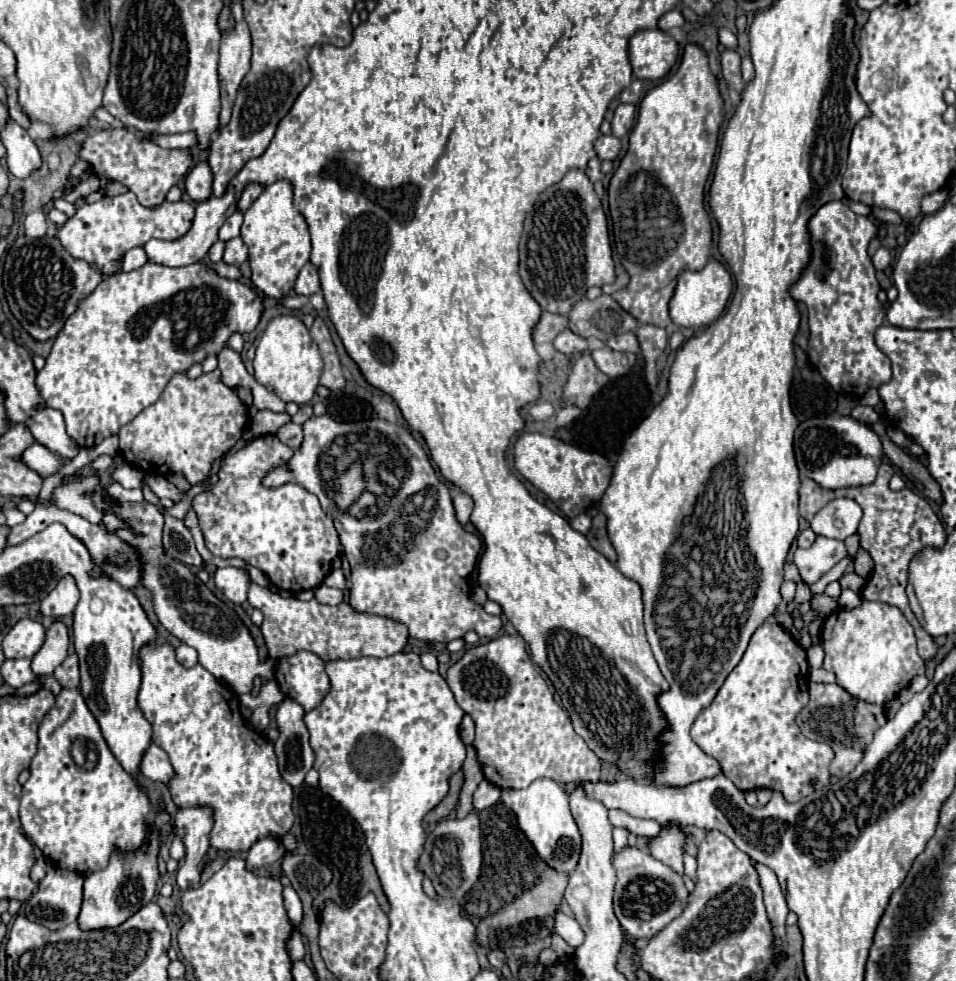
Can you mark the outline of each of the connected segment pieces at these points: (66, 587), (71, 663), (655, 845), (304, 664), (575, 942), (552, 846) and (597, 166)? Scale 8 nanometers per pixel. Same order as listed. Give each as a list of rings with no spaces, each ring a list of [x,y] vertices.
[[[63,578],[41,602],[41,614],[51,618],[71,616],[77,606],[77,600],[79,600],[79,590],[75,582],[71,582],[71,578]]]
[[[71,654],[65,658],[65,662],[61,666],[55,668],[53,672],[55,680],[63,686],[63,688],[79,688],[79,666],[77,666],[77,656]]]
[[[663,824],[661,832],[649,840],[647,850],[653,858],[683,874],[683,852],[689,836],[691,834],[687,834],[679,824]]]
[[[307,650],[281,658],[275,666],[275,680],[283,694],[299,702],[305,710],[313,710],[329,690],[325,662]]]
[[[557,912],[555,914],[555,932],[565,940],[569,942],[571,946],[579,946],[583,942],[583,930],[579,928],[579,924],[575,922],[575,918],[571,916],[565,916],[563,912]]]
[[[549,778],[535,780],[531,786],[521,788],[521,790],[503,790],[501,792],[501,802],[513,810],[517,818],[517,826],[525,834],[525,838],[531,842],[535,852],[541,856],[541,860],[557,870],[557,872],[571,872],[577,866],[579,860],[579,830],[575,826],[575,820],[569,810],[569,796],[565,790]]]
[[[593,158],[593,160],[587,164],[585,172],[587,172],[587,176],[589,176],[593,182],[603,180],[603,172],[601,172],[601,160],[599,160],[599,158]]]

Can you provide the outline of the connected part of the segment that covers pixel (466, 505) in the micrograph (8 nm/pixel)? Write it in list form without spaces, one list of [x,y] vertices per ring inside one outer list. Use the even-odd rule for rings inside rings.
[[[455,494],[453,498],[453,506],[455,506],[455,514],[457,514],[457,522],[459,524],[467,524],[469,522],[469,516],[471,516],[471,510],[473,510],[473,502],[467,494]]]

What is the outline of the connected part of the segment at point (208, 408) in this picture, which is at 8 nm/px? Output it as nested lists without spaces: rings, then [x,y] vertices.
[[[217,368],[213,372],[201,374],[195,380],[187,378],[185,374],[175,374],[167,382],[161,398],[153,406],[147,406],[147,410],[143,410],[127,426],[123,426],[117,436],[119,436],[121,456],[131,466],[141,468],[145,474],[155,474],[157,470],[181,470],[187,482],[195,486],[209,478],[213,462],[219,456],[223,456],[243,436],[245,426],[249,426],[249,410],[239,400],[235,388],[229,388],[221,382],[221,372]]]

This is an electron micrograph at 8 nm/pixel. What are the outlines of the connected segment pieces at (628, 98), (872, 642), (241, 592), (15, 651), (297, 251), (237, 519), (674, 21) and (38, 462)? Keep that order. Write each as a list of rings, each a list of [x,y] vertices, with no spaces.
[[[633,80],[623,92],[621,92],[621,102],[631,102],[631,104],[639,104],[641,102],[641,88],[643,84],[639,80]]]
[[[865,600],[853,610],[837,608],[825,618],[821,646],[825,650],[823,668],[835,672],[837,684],[851,696],[871,704],[889,702],[915,676],[925,674],[925,662],[917,654],[913,628],[891,604]]]
[[[225,566],[225,568],[219,568],[213,578],[215,578],[215,586],[225,594],[227,600],[235,604],[243,604],[247,600],[251,576],[245,568]]]
[[[23,618],[3,638],[1,648],[5,652],[5,658],[31,658],[43,646],[43,640],[43,626],[35,620]]]
[[[279,180],[263,188],[261,196],[245,212],[241,238],[249,246],[249,266],[255,288],[275,300],[291,294],[299,270],[309,262],[311,238],[303,214],[293,204],[293,190],[287,180]]]
[[[277,436],[257,438],[225,460],[225,464],[219,470],[219,482],[209,492],[201,492],[199,496],[195,496],[191,506],[197,512],[199,528],[203,530],[205,544],[213,556],[225,560],[241,558],[251,566],[263,570],[279,590],[289,590],[297,594],[303,590],[317,588],[323,582],[323,578],[331,572],[331,562],[339,554],[339,538],[331,518],[327,518],[315,494],[303,490],[297,484],[285,484],[281,488],[261,486],[261,478],[267,474],[267,470],[271,466],[283,464],[291,456],[293,450],[279,442]]]
[[[671,10],[671,12],[667,12],[667,14],[663,14],[661,18],[659,18],[659,28],[661,30],[671,30],[675,28],[675,26],[683,26],[685,24],[685,18],[683,18],[683,14],[681,14],[681,10]]]
[[[33,442],[31,446],[27,446],[21,460],[25,466],[29,466],[41,478],[53,476],[63,466],[63,458],[39,442]]]

